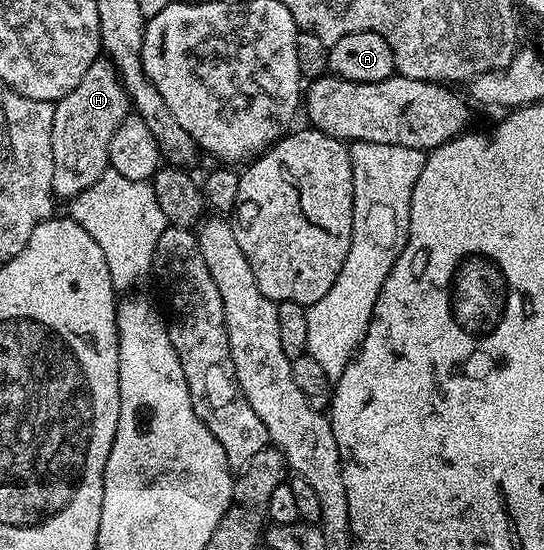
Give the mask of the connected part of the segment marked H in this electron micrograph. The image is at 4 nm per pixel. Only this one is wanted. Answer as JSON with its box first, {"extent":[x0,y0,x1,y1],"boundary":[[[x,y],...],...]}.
{"extent":[52,57,132,200],"boundary":[[[99,57],[88,68],[88,71],[76,89],[71,94],[54,104],[52,122],[52,162],[58,164],[58,168],[53,170],[53,190],[57,197],[64,197],[64,200],[71,200],[75,196],[83,193],[92,183],[109,169],[108,146],[111,145],[112,137],[116,130],[120,128],[121,122],[131,113],[132,105],[130,97],[118,79],[117,68],[112,60],[107,57]]]}

